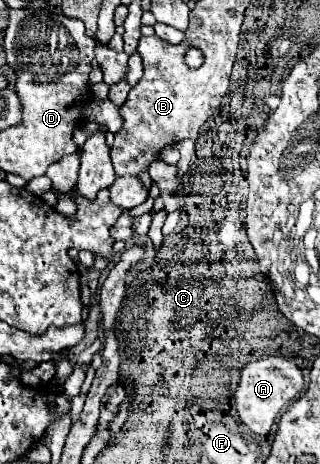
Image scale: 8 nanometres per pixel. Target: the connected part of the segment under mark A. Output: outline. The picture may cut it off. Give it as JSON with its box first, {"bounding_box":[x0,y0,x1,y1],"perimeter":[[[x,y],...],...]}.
{"bounding_box":[235,357,303,435],"perimeter":[[[259,357],[241,369],[239,387],[235,391],[235,403],[239,407],[241,421],[257,435],[267,435],[277,419],[303,391],[303,373],[287,357]]]}

